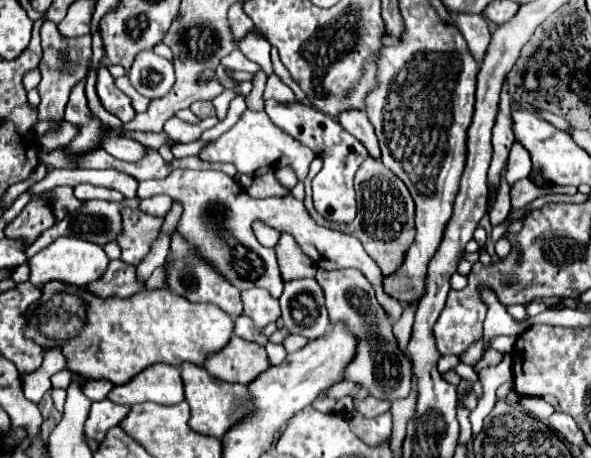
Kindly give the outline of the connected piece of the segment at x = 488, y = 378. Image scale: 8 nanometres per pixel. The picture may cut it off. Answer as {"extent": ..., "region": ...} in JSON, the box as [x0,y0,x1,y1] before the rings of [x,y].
{"extent":[470,355,512,437],"region":[[[506,355],[502,359],[500,365],[496,367],[484,367],[480,373],[480,383],[482,383],[482,397],[478,399],[476,409],[470,411],[470,423],[472,423],[472,437],[476,437],[482,431],[482,421],[484,417],[492,411],[494,403],[496,403],[496,389],[506,383],[512,381],[512,357]]]}

